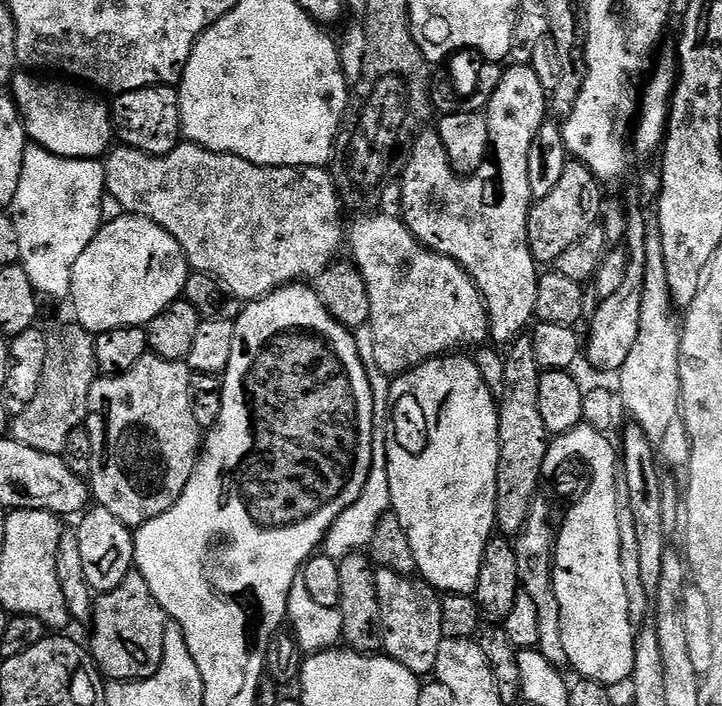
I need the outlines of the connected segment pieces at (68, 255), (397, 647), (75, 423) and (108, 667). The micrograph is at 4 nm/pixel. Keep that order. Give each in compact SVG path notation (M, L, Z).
M29 143L22 158L22 178L18 181L18 194L10 209L14 231L18 234L19 264L26 270L30 282L36 287L41 297L49 296L52 300L67 301L73 295L72 279L77 275L74 262L82 258L82 250L94 242L102 225L105 223L104 200L106 201L106 174L104 160L75 160L50 154L50 150Z
M389 568L377 569L375 576L383 651L395 661L397 667L408 669L414 676L423 678L434 672L438 648L444 636L439 593L424 581L415 580Z
M79 322L64 324L57 332L49 331L46 342L46 367L42 370L42 382L38 382L38 394L30 401L30 406L22 410L22 414L11 417L11 439L22 442L22 446L30 446L30 450L42 450L42 454L61 455L66 440L74 430L80 428L88 416L88 403L94 400L94 385L98 379L98 369L94 358L96 345L93 333L86 331Z
M135 570L128 572L126 578L114 586L114 590L95 597L90 619L90 651L96 667L112 682L145 680L158 674L162 666L164 631L168 623L168 615L162 610L158 598L150 594L146 578Z

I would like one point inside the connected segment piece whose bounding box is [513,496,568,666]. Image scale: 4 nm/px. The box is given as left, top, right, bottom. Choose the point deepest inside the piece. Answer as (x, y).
(534, 547)

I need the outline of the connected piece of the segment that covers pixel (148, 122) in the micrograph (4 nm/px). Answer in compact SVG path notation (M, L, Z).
M153 86L121 92L111 101L112 130L123 147L143 152L145 156L165 156L181 143L180 93L172 86Z

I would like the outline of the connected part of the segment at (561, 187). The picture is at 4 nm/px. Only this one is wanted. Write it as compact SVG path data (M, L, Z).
M569 159L566 170L562 170L558 186L554 186L546 198L535 201L528 210L528 249L537 265L555 265L558 254L574 246L574 242L578 242L586 230L593 228L602 212L600 188L601 181L586 165L578 159Z

